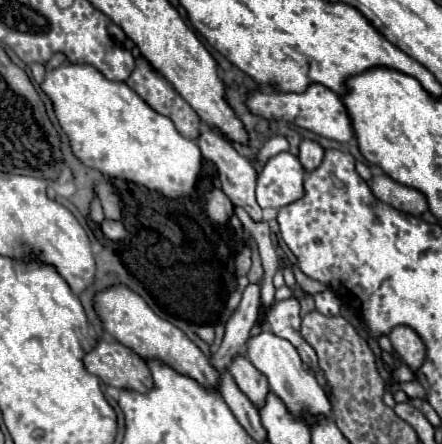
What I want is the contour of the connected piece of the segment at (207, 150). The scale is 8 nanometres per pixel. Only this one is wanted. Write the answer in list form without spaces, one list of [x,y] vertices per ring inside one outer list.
[[[207,127],[201,129],[201,133],[195,139],[195,143],[199,145],[203,157],[209,159],[209,161],[213,161],[217,165],[219,179],[221,179],[221,189],[231,199],[231,203],[237,205],[237,207],[243,207],[255,221],[259,221],[261,219],[261,207],[255,201],[255,181],[257,181],[257,173],[251,167],[251,163],[247,161],[247,157],[239,155],[229,141],[225,141],[219,133],[215,133],[213,129],[207,129]]]

